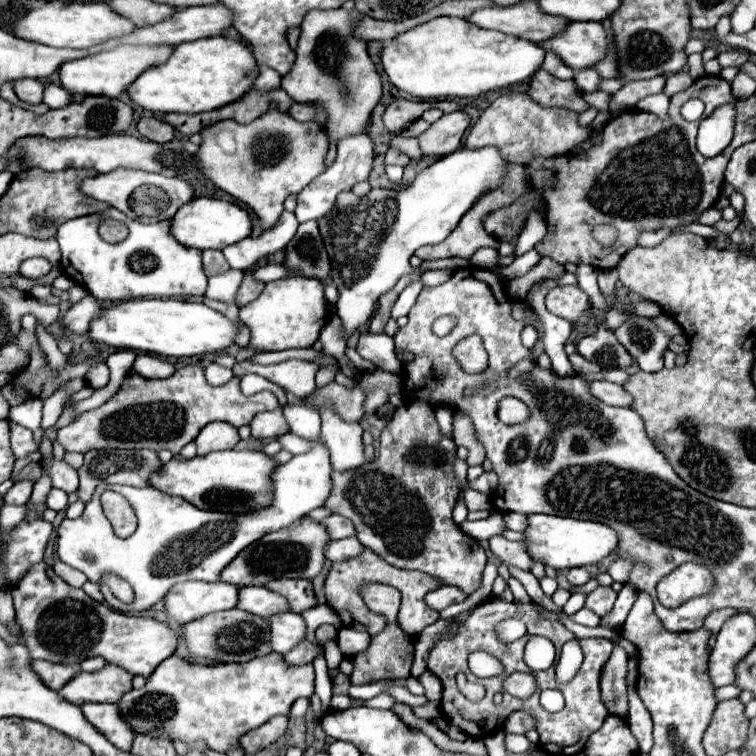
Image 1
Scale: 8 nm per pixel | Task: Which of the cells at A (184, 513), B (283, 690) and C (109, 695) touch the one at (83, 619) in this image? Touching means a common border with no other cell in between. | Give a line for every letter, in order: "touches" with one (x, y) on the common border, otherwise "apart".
A: touches (120, 611)
B: touches (158, 665)
C: touches (120, 667)

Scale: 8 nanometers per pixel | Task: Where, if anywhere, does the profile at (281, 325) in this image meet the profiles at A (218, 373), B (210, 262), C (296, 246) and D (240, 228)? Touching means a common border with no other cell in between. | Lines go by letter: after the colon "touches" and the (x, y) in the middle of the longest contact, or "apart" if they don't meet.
A: apart
B: apart
C: touches (309, 277)
D: apart

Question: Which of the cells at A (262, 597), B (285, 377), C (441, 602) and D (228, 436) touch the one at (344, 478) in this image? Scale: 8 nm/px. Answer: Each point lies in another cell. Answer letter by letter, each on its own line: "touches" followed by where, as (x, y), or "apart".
A: apart
B: apart
C: touches (455, 587)
D: apart

